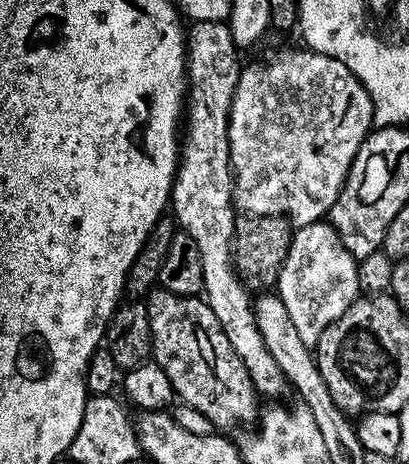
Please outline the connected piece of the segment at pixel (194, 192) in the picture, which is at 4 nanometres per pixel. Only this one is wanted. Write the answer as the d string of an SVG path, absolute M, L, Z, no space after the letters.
M193 22L190 27L185 52L187 105L183 110L177 175L173 178L171 214L183 233L199 244L205 281L203 297L211 312L215 312L215 320L219 320L223 332L227 332L235 356L243 360L243 368L247 368L258 395L281 394L287 389L285 374L279 364L275 364L275 356L267 352L267 344L263 344L263 332L259 332L253 311L254 299L249 298L246 283L233 264L233 233L237 218L233 205L229 113L243 59L237 55L239 48L225 22Z

